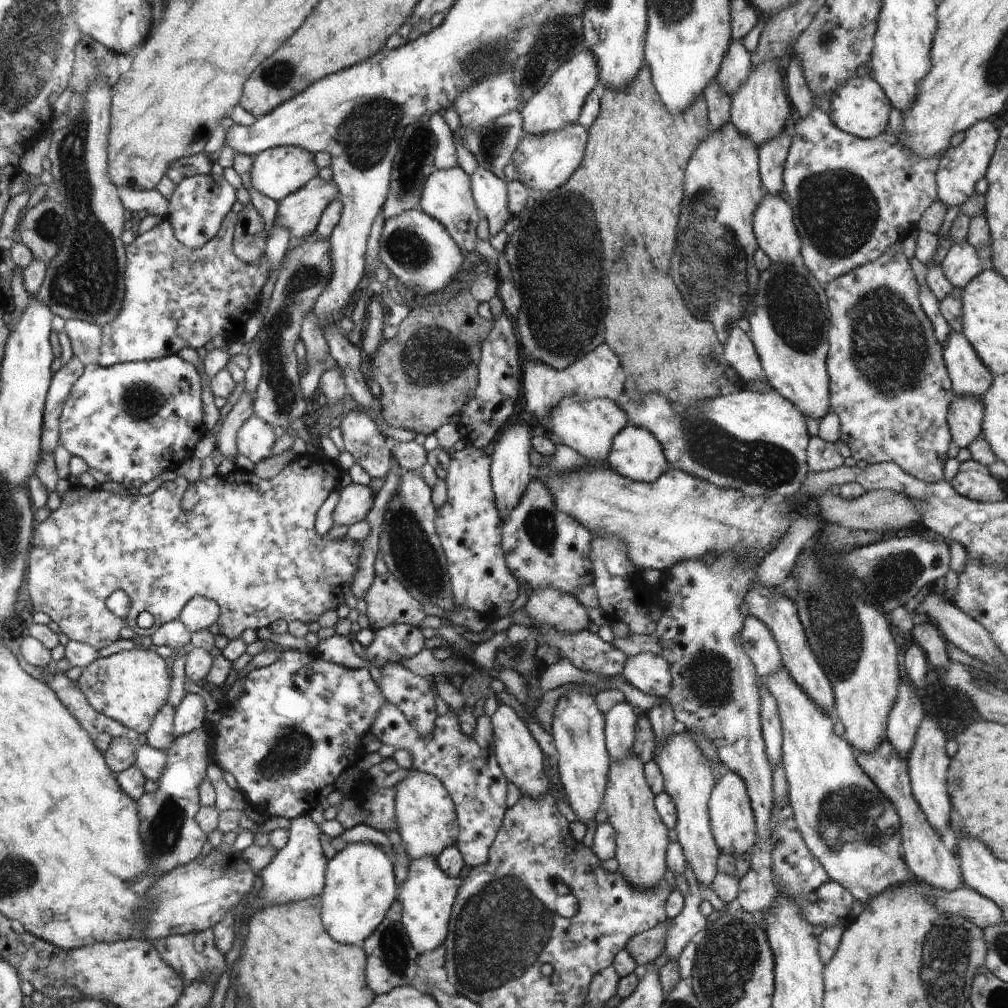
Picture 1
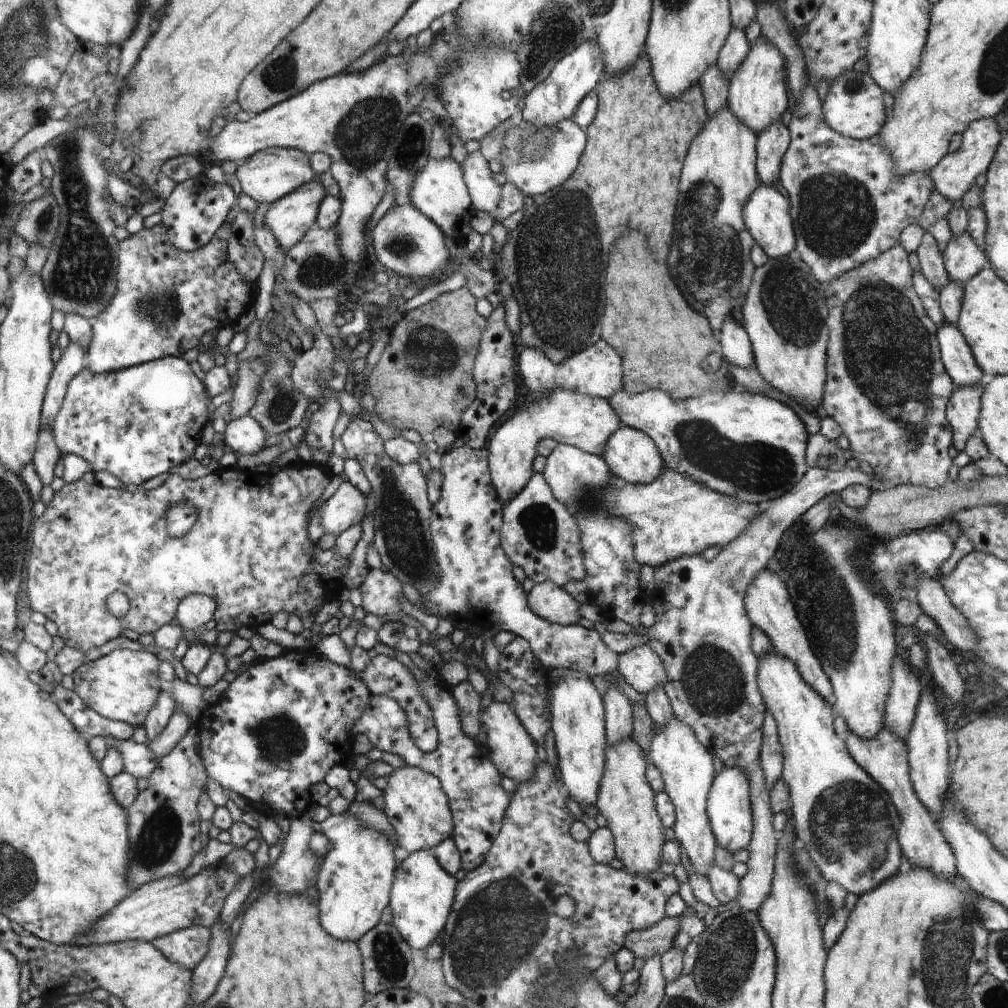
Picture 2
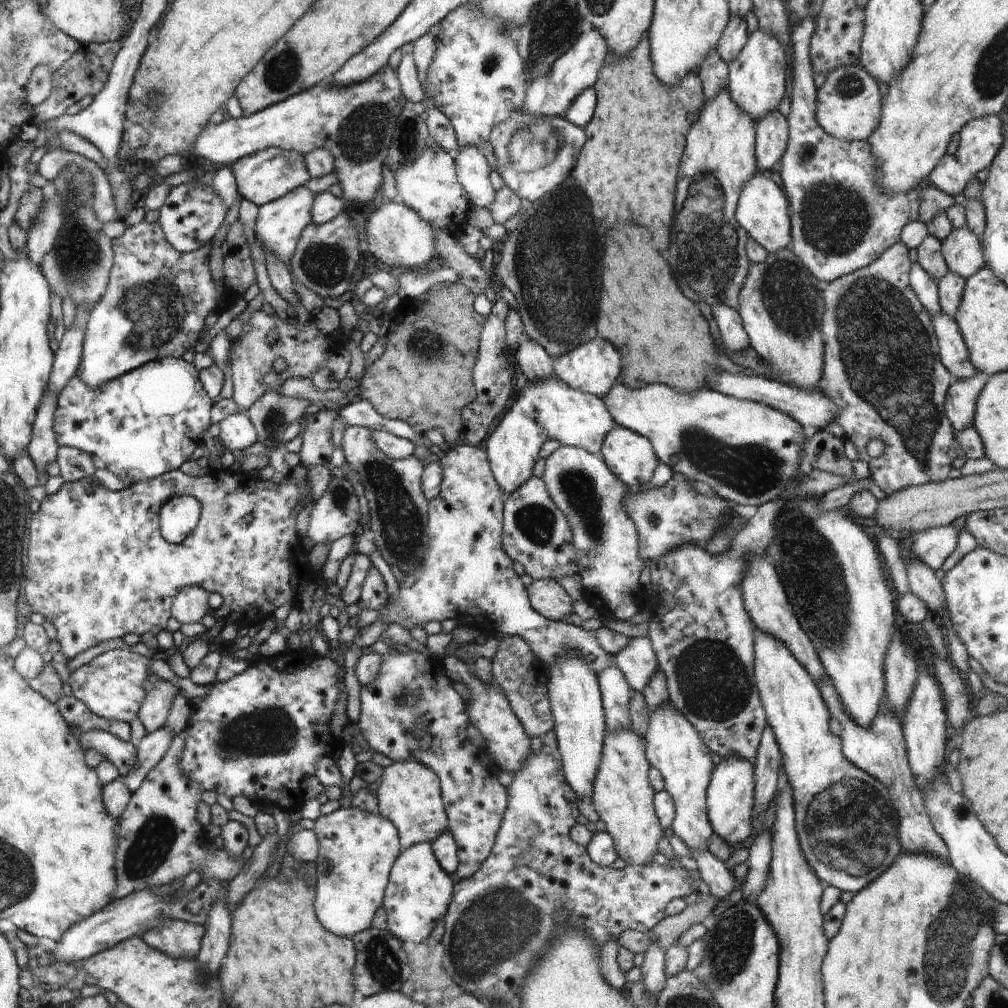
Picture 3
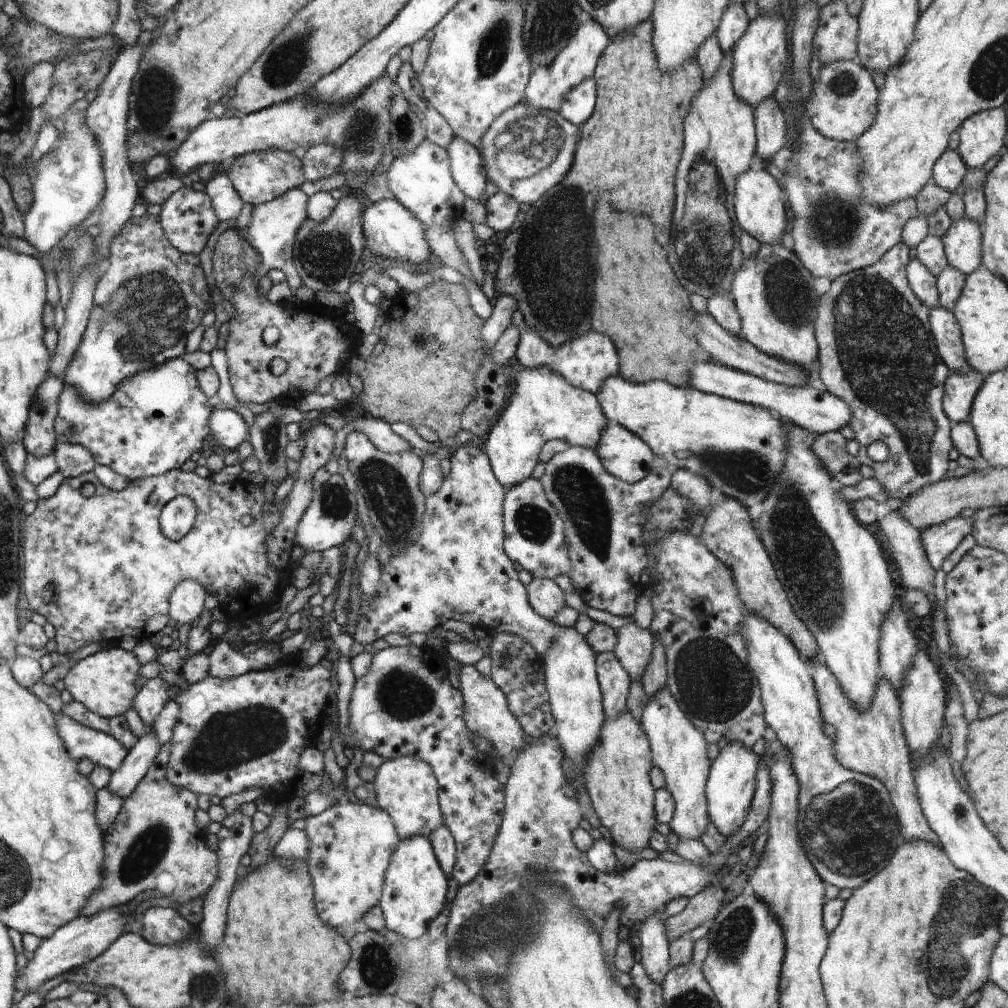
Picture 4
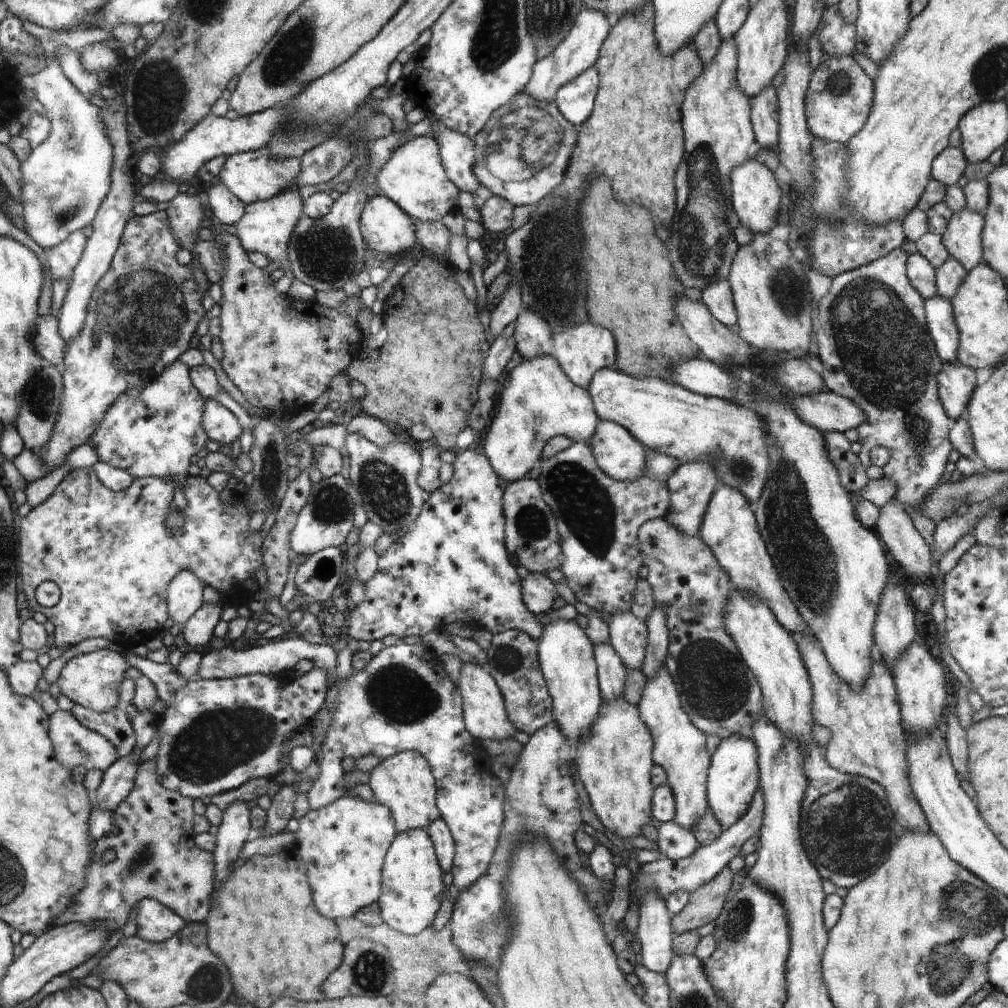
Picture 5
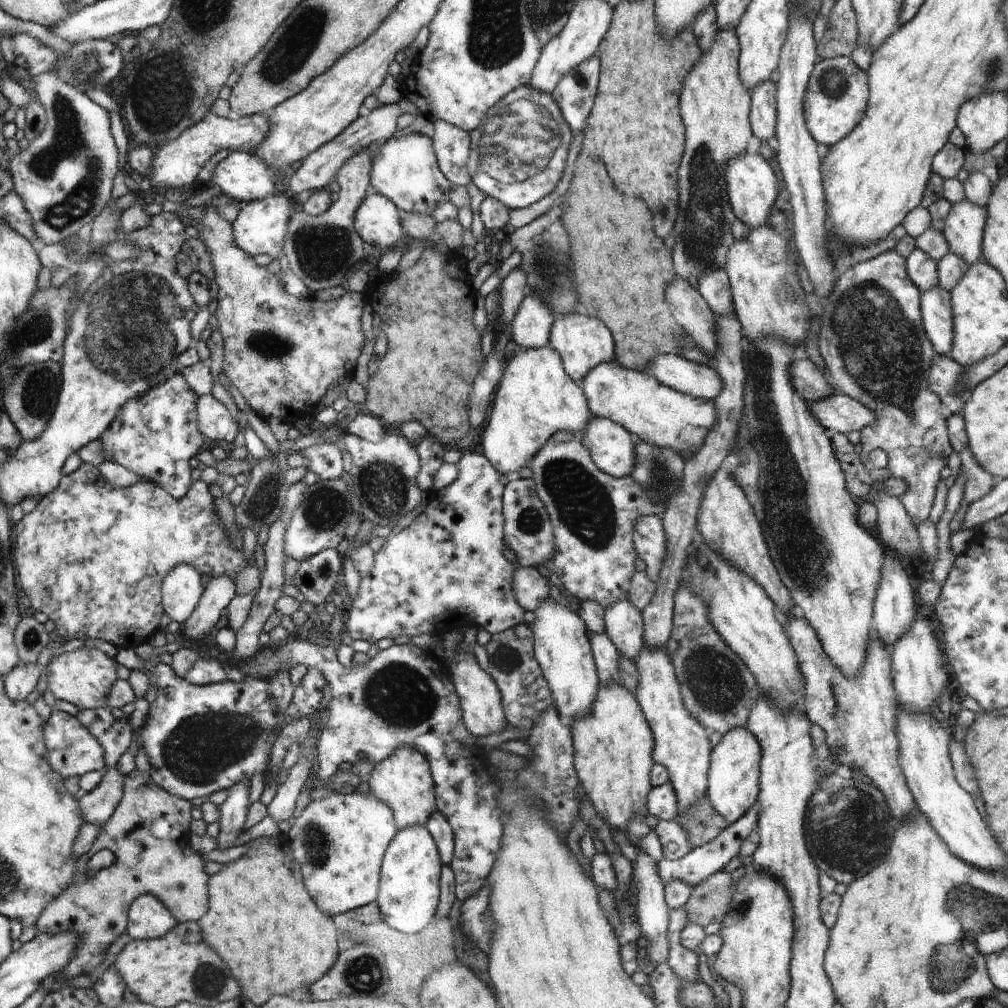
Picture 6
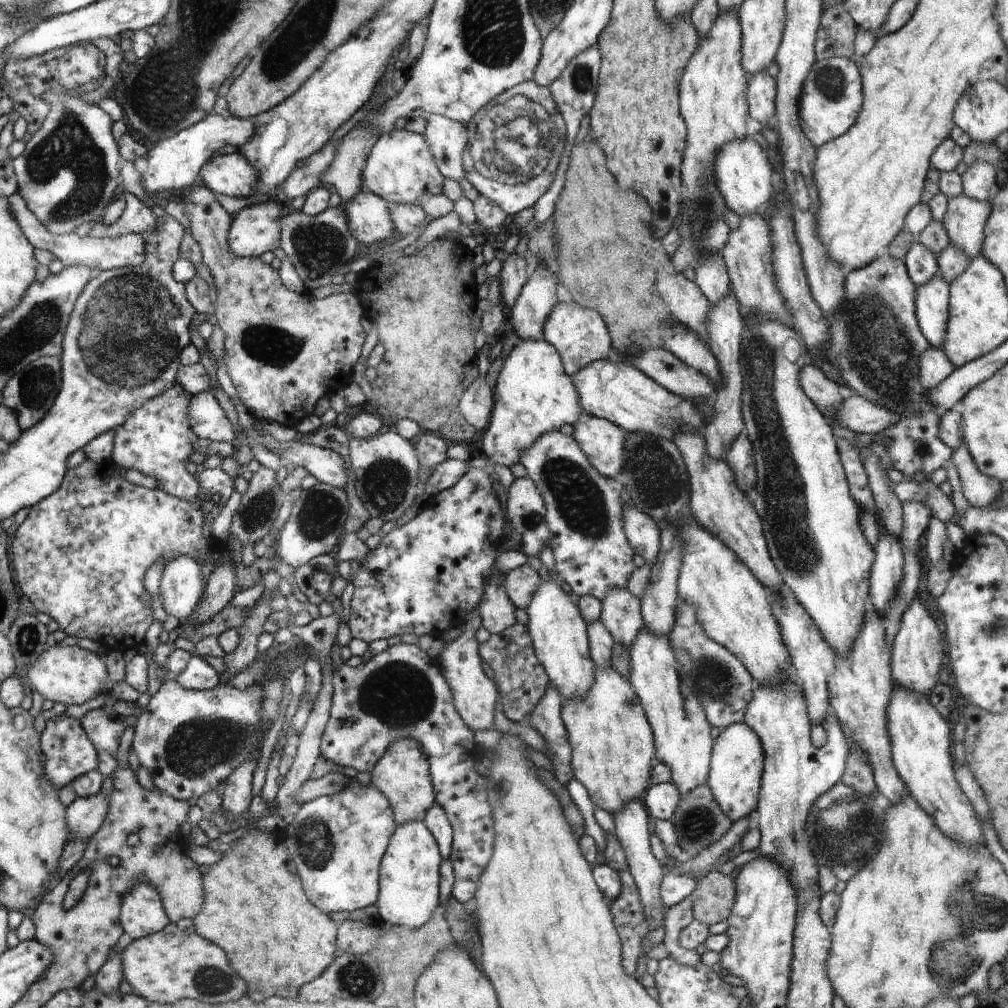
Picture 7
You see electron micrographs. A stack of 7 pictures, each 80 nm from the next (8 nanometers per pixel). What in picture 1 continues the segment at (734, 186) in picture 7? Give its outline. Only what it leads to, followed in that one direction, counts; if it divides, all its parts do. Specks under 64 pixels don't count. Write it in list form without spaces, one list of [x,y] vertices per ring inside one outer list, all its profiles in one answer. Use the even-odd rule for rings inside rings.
[[[767,194],[757,206],[753,214],[753,231],[756,233],[757,244],[772,263],[792,264],[797,256],[801,256],[801,244],[793,221],[793,208],[790,208],[778,195]]]

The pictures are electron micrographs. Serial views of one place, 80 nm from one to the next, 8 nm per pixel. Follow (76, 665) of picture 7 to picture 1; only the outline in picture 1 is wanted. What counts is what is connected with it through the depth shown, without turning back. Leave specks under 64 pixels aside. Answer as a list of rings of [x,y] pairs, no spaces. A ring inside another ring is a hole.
[[[136,646],[132,650],[121,651],[108,657],[100,657],[84,667],[77,679],[77,685],[84,693],[88,704],[96,712],[122,723],[132,735],[148,732],[157,712],[168,698],[168,668],[164,658],[154,650],[142,650]]]

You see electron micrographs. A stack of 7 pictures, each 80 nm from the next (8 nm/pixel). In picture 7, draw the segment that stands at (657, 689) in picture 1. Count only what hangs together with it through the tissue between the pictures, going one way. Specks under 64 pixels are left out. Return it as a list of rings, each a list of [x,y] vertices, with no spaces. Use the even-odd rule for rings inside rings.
[[[616,589],[601,600],[601,623],[616,643],[631,648],[644,627],[641,604],[628,589]]]

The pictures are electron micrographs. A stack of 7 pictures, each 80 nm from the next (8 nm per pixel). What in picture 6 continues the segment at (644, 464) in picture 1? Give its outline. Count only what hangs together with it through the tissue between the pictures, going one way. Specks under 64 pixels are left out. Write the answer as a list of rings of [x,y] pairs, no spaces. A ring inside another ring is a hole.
[[[592,418],[587,430],[578,436],[597,467],[613,477],[625,477],[637,464],[633,434],[613,420]]]

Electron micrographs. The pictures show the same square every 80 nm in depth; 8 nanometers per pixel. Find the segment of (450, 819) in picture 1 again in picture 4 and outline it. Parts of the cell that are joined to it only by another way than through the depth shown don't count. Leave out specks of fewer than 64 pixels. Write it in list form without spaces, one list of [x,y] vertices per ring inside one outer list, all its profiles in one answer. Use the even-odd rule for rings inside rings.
[[[404,755],[386,760],[376,769],[370,788],[376,798],[376,806],[393,817],[401,840],[418,835],[428,839],[437,828],[445,824],[439,800],[440,784],[436,773],[421,757]]]

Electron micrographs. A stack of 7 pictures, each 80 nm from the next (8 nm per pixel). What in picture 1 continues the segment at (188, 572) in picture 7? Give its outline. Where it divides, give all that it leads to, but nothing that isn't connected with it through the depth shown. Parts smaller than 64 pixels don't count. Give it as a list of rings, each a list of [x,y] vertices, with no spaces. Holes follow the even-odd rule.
[[[197,596],[185,604],[179,620],[191,633],[204,630],[204,628],[212,626],[214,622],[218,622],[218,616],[221,616],[221,608],[218,608],[218,605],[216,601]]]

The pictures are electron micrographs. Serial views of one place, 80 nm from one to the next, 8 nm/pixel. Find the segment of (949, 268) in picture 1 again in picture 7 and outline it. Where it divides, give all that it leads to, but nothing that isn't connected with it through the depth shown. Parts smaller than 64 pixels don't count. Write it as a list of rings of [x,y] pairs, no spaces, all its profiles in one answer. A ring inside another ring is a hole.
[[[966,195],[947,199],[943,225],[950,243],[972,260],[981,254],[985,239],[984,227],[991,213],[989,201],[971,199]]]

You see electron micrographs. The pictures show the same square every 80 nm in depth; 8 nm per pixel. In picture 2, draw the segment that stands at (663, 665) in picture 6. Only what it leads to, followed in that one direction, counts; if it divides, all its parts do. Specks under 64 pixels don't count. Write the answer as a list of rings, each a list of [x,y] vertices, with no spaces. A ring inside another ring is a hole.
[[[674,718],[665,727],[654,728],[647,756],[648,762],[660,770],[665,791],[676,806],[675,833],[672,839],[688,854],[694,872],[706,876],[716,862],[715,852],[718,847],[708,813],[709,792],[715,779],[712,756],[706,752],[693,729],[681,720]]]

